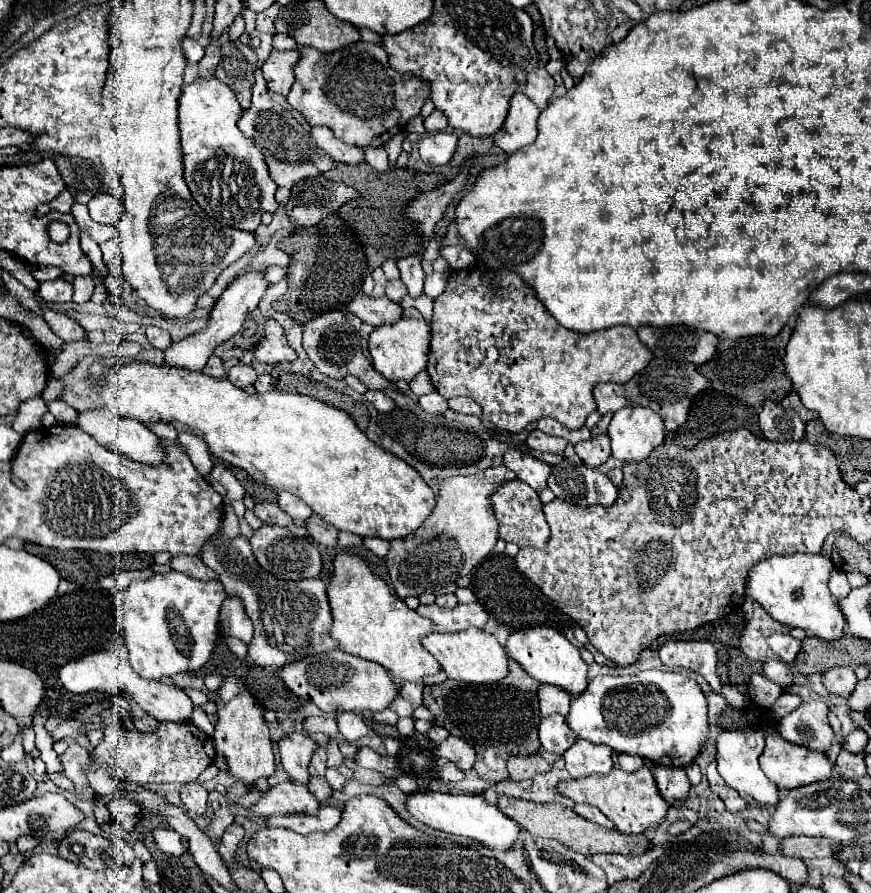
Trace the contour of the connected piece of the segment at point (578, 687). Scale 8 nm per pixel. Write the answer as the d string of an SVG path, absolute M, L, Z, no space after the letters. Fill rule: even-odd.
M525 628L517 630L507 640L507 654L521 664L521 668L543 684L553 684L567 690L571 696L579 696L587 688L587 664L583 662L577 646L573 646L561 632L555 628Z

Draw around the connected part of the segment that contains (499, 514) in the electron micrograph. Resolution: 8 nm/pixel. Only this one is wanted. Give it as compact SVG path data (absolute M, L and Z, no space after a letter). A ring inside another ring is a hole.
M521 480L507 482L491 496L491 502L493 502L493 508L495 508L495 518L499 522L501 540L515 542L515 544L519 544L519 548L525 548L525 546L545 546L547 544L549 526L545 522L543 504L541 504L537 492L531 486L527 486Z

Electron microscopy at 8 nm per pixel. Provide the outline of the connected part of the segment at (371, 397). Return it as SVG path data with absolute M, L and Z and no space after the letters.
M369 390L367 394L365 394L365 398L379 410L379 412L391 412L393 408L395 408L395 404L393 404L393 400L385 394L385 392L377 392L377 390Z

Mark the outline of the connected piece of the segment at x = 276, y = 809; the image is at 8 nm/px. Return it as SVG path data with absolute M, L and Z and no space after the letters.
M287 780L265 792L249 812L259 818L269 818L273 814L317 814L319 808L319 800L303 784Z

